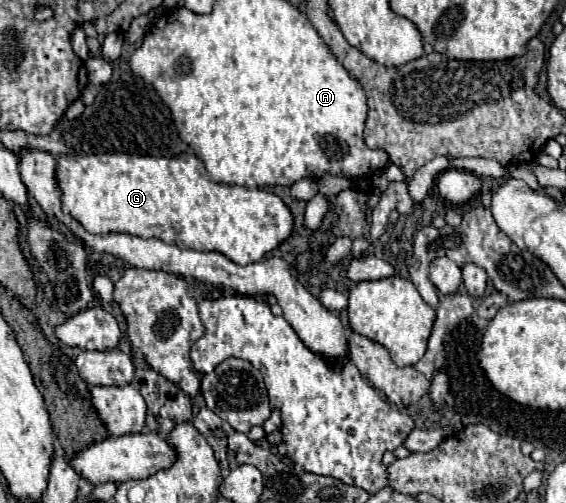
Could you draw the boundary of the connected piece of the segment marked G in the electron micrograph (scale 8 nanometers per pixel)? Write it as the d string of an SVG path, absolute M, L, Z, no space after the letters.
M59 155L57 181L67 209L89 233L157 237L181 249L217 251L237 265L261 261L293 233L291 209L275 193L213 183L195 155Z

